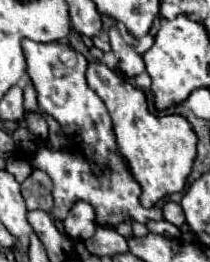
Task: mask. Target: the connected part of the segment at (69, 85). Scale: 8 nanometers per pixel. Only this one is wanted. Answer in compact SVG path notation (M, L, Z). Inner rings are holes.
M24 39L22 49L28 63L28 75L38 93L40 111L52 115L68 137L68 145L62 151L52 151L46 143L40 143L34 153L24 155L32 169L42 169L54 183L52 217L64 221L74 203L86 201L94 207L94 221L100 227L114 229L118 223L160 221L160 207L146 209L138 201L140 185L126 159L118 153L106 105L86 83L86 57L64 43L36 43Z

